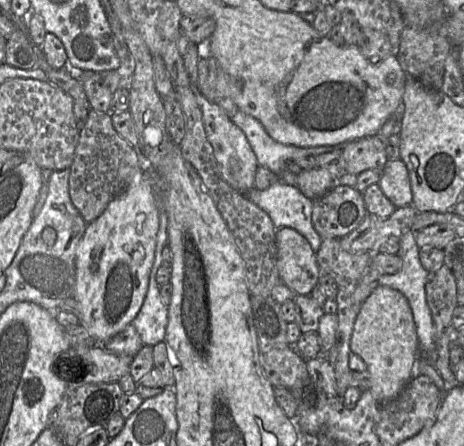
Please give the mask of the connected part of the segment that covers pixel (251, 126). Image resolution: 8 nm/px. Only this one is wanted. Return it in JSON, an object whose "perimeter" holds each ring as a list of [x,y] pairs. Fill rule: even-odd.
{"perimeter":[[[238,111],[230,117],[246,135],[256,157],[259,166],[266,167],[273,173],[281,174],[290,161],[295,161],[307,155],[317,156],[336,149],[342,149],[347,143],[334,146],[296,147],[275,141],[265,130],[259,120]]]}

